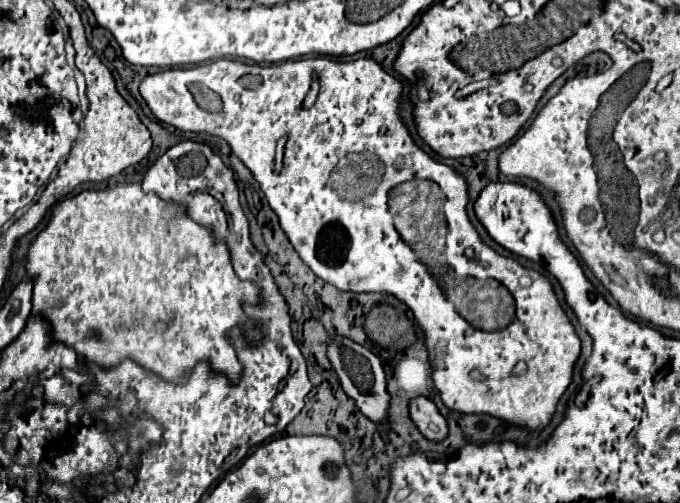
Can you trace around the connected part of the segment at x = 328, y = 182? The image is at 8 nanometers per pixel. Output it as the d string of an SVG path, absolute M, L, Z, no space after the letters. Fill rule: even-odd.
M311 56L276 65L244 65L240 61L218 59L214 63L200 64L192 69L166 69L148 75L140 85L140 95L162 123L168 123L182 131L210 133L224 139L230 145L232 153L252 171L254 179L260 183L260 189L264 191L272 211L278 215L280 227L284 229L288 241L292 243L300 259L320 279L324 279L326 283L334 285L340 291L390 293L412 309L414 321L424 333L424 347L428 351L428 361L432 365L434 387L438 389L448 409L460 413L488 413L508 423L524 425L528 429L544 427L548 425L558 399L570 385L572 367L580 355L580 339L574 333L574 327L570 325L566 313L562 311L550 281L544 275L538 275L538 271L534 269L522 267L514 259L500 257L480 241L474 225L468 221L466 215L468 187L462 175L454 173L450 167L442 163L428 159L426 153L418 145L414 145L408 129L398 117L400 93L402 93L400 81L388 75L378 63L366 57L354 61L334 61L328 56L327 58ZM192 83L202 83L212 91L216 91L224 101L222 113L208 113L200 109L190 93ZM410 179L430 179L438 183L446 195L444 211L448 227L454 229L456 235L446 239L448 263L454 269L458 269L458 273L464 275L498 279L502 285L508 287L508 291L516 299L516 319L506 329L500 329L496 333L484 333L480 329L474 329L472 323L456 313L455 303L446 301L436 279L426 271L426 267L416 259L410 247L400 239L392 215L388 213L388 193L398 183L406 183ZM466 249L474 251L476 261L468 261L464 253ZM518 361L524 361L528 365L528 371L522 375L512 375L512 367Z

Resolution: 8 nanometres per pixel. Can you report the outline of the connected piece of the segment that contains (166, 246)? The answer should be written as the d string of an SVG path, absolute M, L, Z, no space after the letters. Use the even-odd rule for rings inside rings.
M120 183L120 185L108 187L104 191L82 191L74 199L66 199L66 201L54 205L52 219L48 221L46 229L36 237L36 241L32 243L32 247L28 251L26 269L28 269L28 277L34 279L34 295L32 295L32 303L34 303L32 309L34 311L32 313L42 313L52 325L52 337L58 341L64 341L66 345L72 345L84 361L94 361L94 363L100 363L104 367L112 367L112 365L118 365L122 359L130 357L136 363L144 365L150 371L156 371L162 377L172 377L172 379L180 381L180 377L184 377L184 373L188 373L188 369L192 369L192 365L196 361L208 359L208 361L212 361L214 369L226 371L228 377L232 377L232 381L236 381L236 377L240 377L240 363L236 359L232 345L228 345L224 333L228 329L232 329L234 325L242 323L242 325L246 325L246 335L252 339L258 339L254 325L250 323L250 319L244 317L244 313L240 309L242 301L248 301L248 303L258 301L258 287L248 283L248 281L240 281L236 277L236 273L232 271L228 247L224 243L216 243L212 237L212 231L196 225L192 219L186 217L186 213L182 209L160 201L160 197L156 197L152 193L142 193L140 183L134 183L134 185ZM140 313L152 319L152 321L149 320L149 325L147 321L145 325L138 321Z

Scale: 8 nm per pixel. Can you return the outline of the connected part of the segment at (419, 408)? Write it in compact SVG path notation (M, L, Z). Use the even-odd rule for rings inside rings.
M414 397L408 405L410 419L418 427L418 431L432 441L440 441L448 433L446 419L440 415L436 405L428 397Z

